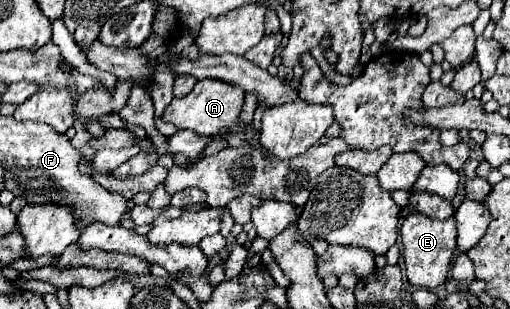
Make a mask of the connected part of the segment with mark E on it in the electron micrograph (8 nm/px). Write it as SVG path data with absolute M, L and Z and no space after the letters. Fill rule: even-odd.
M411 213L403 219L401 225L401 241L403 241L403 259L407 269L407 279L413 287L435 289L447 281L453 253L455 253L455 219L449 217L445 221L435 221L419 213Z

